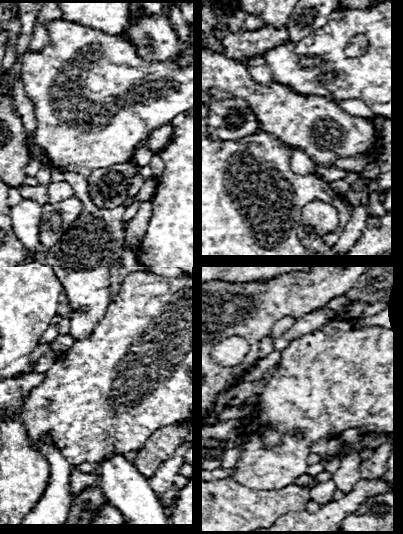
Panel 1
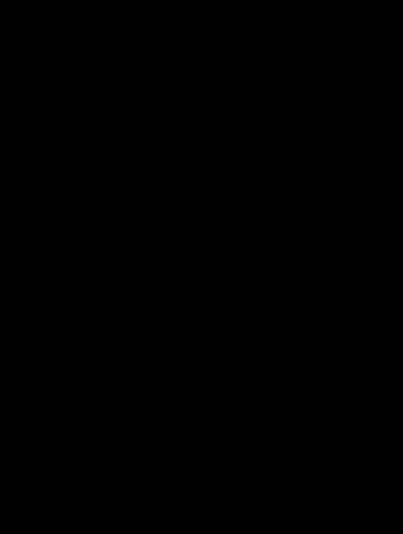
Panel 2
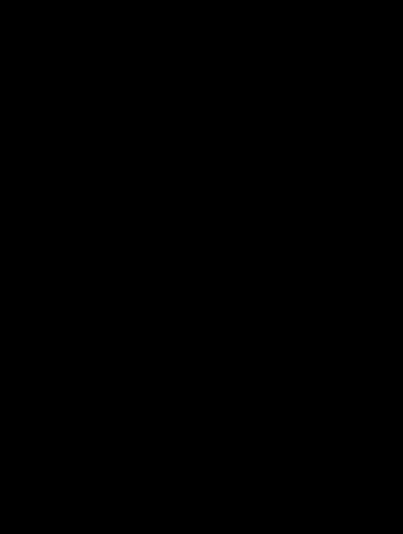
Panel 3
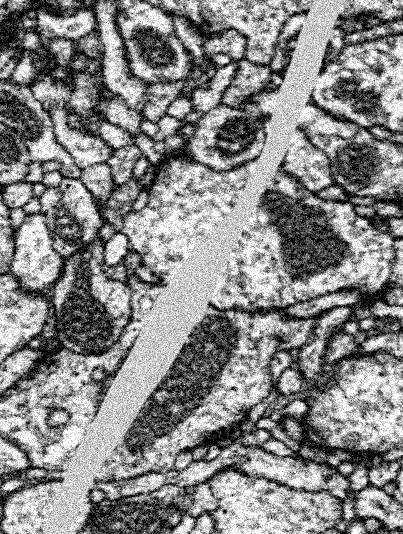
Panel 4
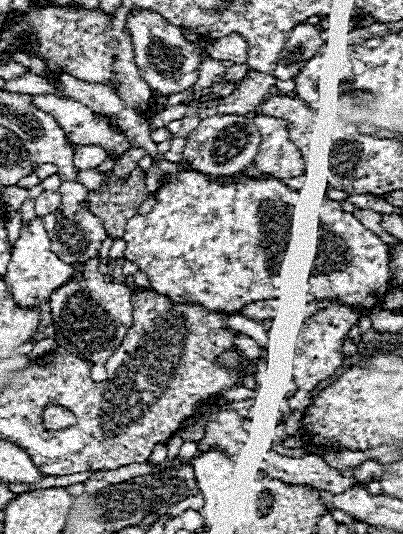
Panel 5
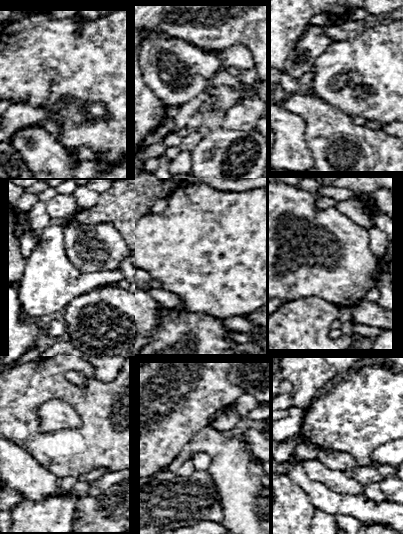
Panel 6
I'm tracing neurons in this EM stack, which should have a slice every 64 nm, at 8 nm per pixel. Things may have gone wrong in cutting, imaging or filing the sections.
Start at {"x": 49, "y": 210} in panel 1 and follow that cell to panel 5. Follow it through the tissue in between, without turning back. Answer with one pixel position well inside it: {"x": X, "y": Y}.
{"x": 76, "y": 236}

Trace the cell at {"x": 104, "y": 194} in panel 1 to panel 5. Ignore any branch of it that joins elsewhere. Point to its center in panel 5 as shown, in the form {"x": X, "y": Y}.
{"x": 92, "y": 180}

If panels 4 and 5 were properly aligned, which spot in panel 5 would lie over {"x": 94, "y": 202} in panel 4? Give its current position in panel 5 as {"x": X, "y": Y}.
{"x": 96, "y": 205}

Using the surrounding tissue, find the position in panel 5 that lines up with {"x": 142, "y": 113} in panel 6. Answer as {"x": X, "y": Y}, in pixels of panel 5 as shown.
{"x": 137, "y": 106}

